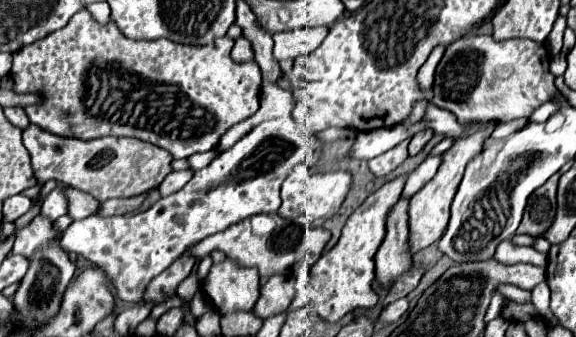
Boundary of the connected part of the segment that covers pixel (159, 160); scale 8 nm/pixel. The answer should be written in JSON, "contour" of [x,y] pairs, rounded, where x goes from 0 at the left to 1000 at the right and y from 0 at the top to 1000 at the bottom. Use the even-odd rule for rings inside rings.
{"contour":[[[49,371],[45,383],[38,383],[38,424],[56,466],[56,501],[63,525],[63,549],[42,567],[42,579],[56,591],[56,614],[49,626],[52,650],[69,632],[73,596],[63,591],[63,573],[87,531],[156,573],[177,602],[194,585],[233,585],[257,573],[271,561],[299,507],[299,460],[292,448],[229,407],[174,407],[160,418],[104,412],[73,389],[66,371]]]}

